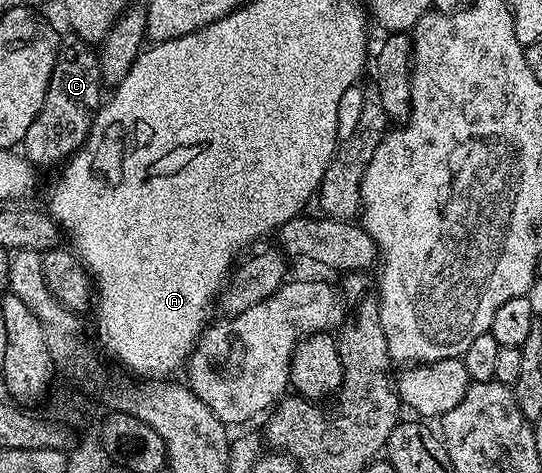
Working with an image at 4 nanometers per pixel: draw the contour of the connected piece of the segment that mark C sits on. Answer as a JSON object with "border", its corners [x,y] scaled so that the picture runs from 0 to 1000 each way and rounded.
{"border":[[[148,85],[137,91],[137,97],[111,99],[94,152],[87,203],[79,211],[79,228],[72,245],[65,245],[57,271],[50,271],[42,326],[68,355],[98,351],[103,342],[113,347],[135,332],[140,317],[161,296],[172,243],[190,214],[186,137],[179,125],[179,106]]]}

